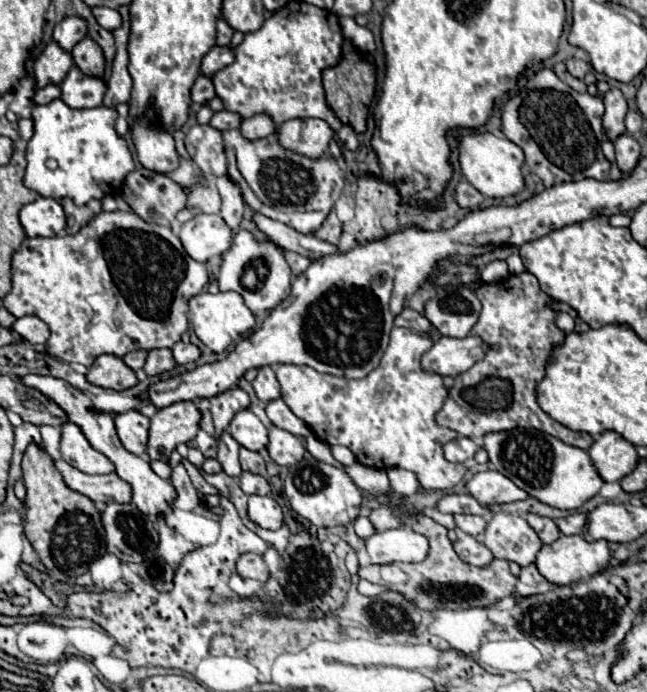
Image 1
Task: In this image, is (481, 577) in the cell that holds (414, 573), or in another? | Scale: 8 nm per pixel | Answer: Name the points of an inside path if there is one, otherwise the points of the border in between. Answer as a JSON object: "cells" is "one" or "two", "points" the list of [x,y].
{"cells":"one","points":[[424,570]]}

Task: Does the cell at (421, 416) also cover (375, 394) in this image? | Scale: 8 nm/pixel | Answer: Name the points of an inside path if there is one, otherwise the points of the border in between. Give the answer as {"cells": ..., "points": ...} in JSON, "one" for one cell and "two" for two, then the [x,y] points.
{"cells":"one","points":[[399,407]]}

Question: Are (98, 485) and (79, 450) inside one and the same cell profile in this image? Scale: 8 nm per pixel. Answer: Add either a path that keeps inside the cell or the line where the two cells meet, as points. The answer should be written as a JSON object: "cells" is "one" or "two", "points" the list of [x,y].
{"cells":"two","points":[[63,459],[65,462],[72,464],[77,470],[89,474],[105,475],[116,472]]}

